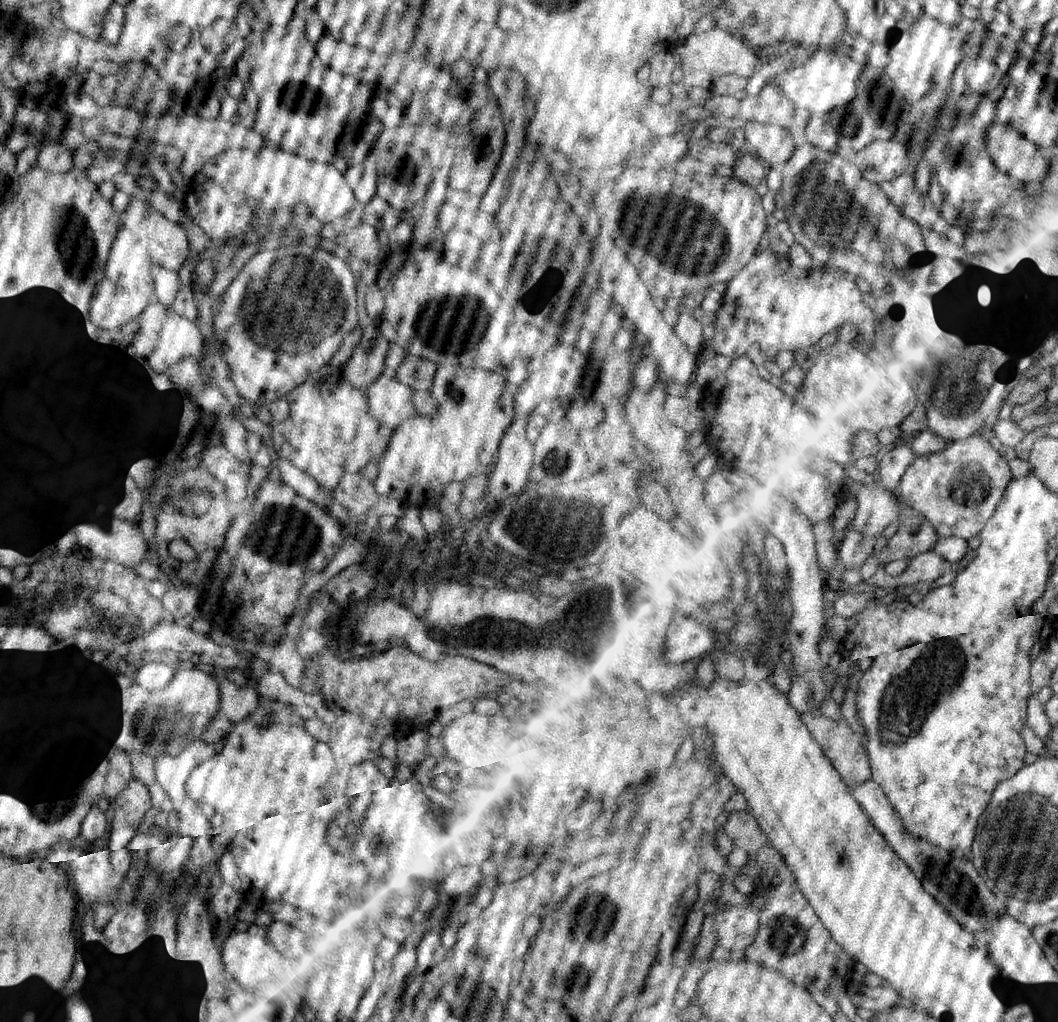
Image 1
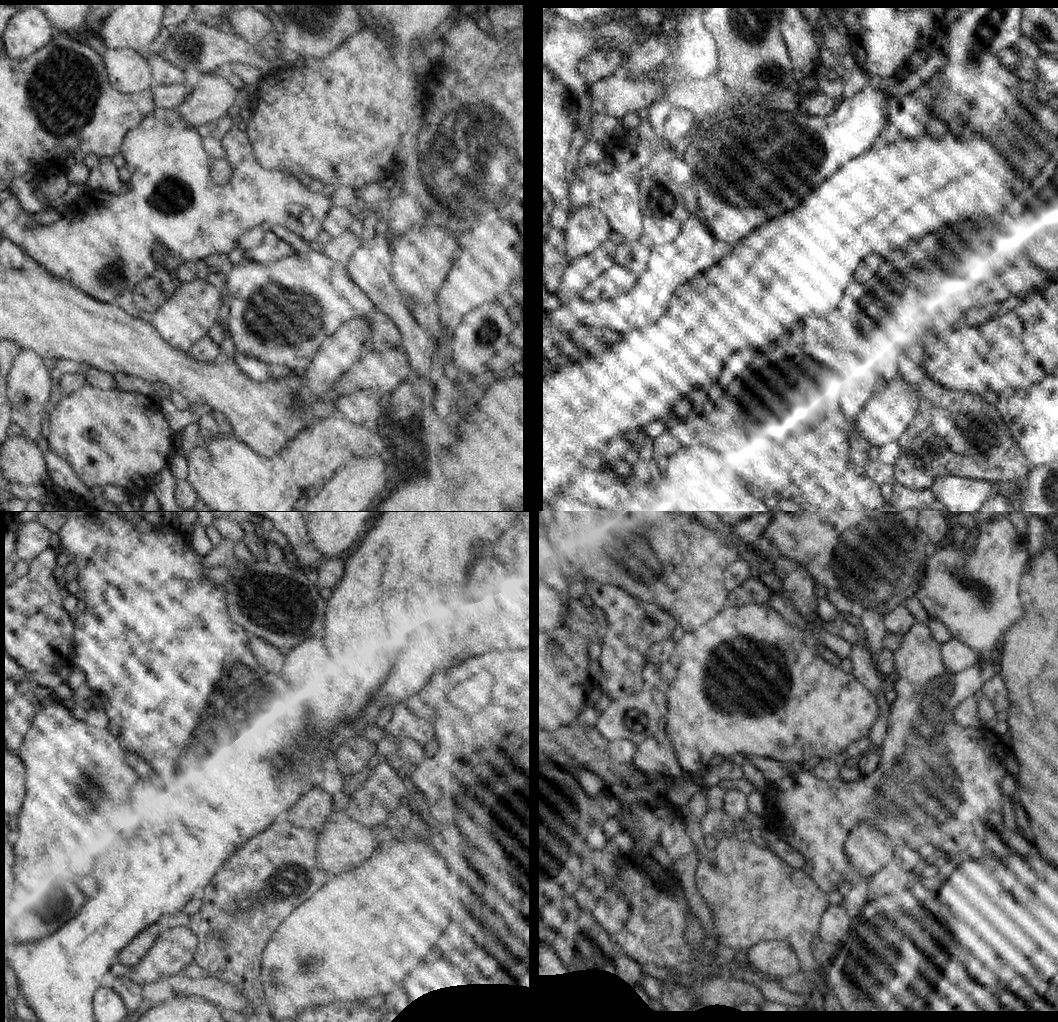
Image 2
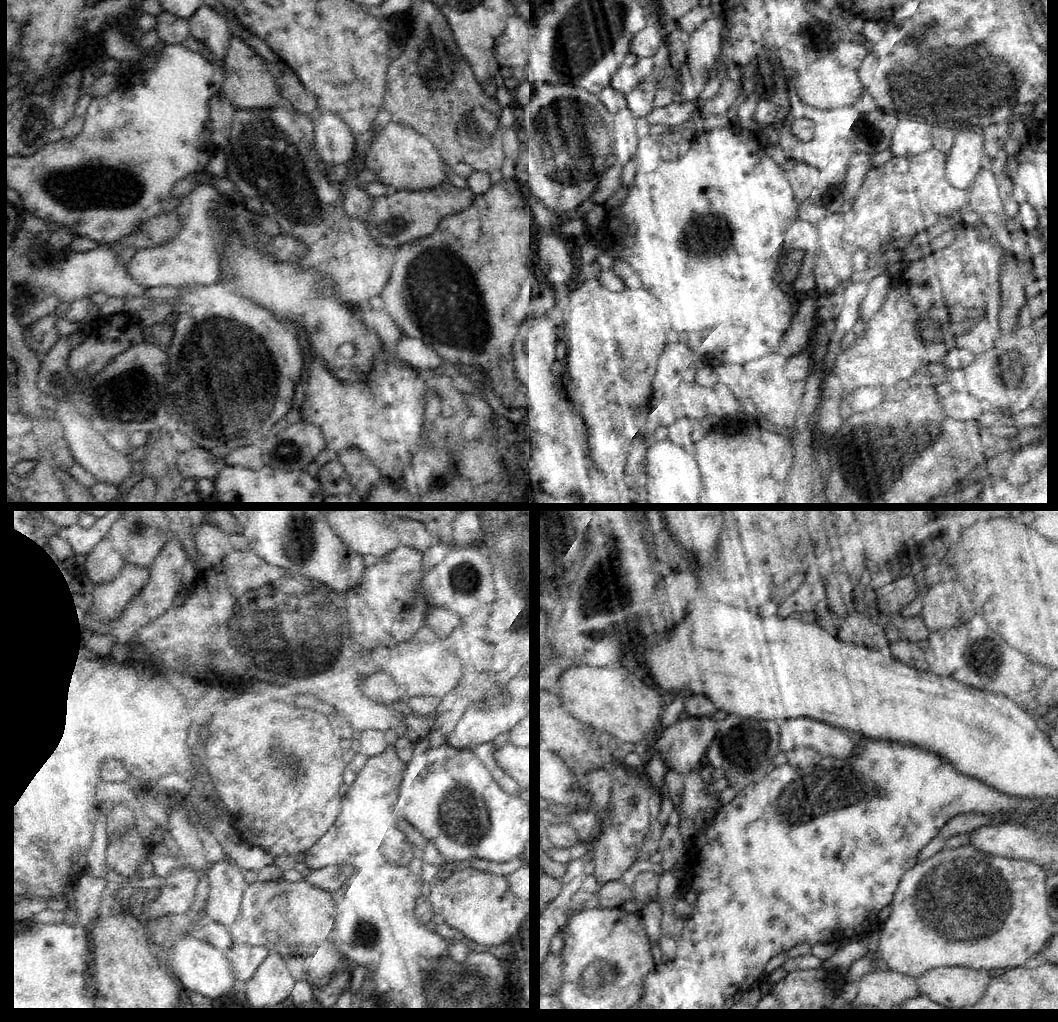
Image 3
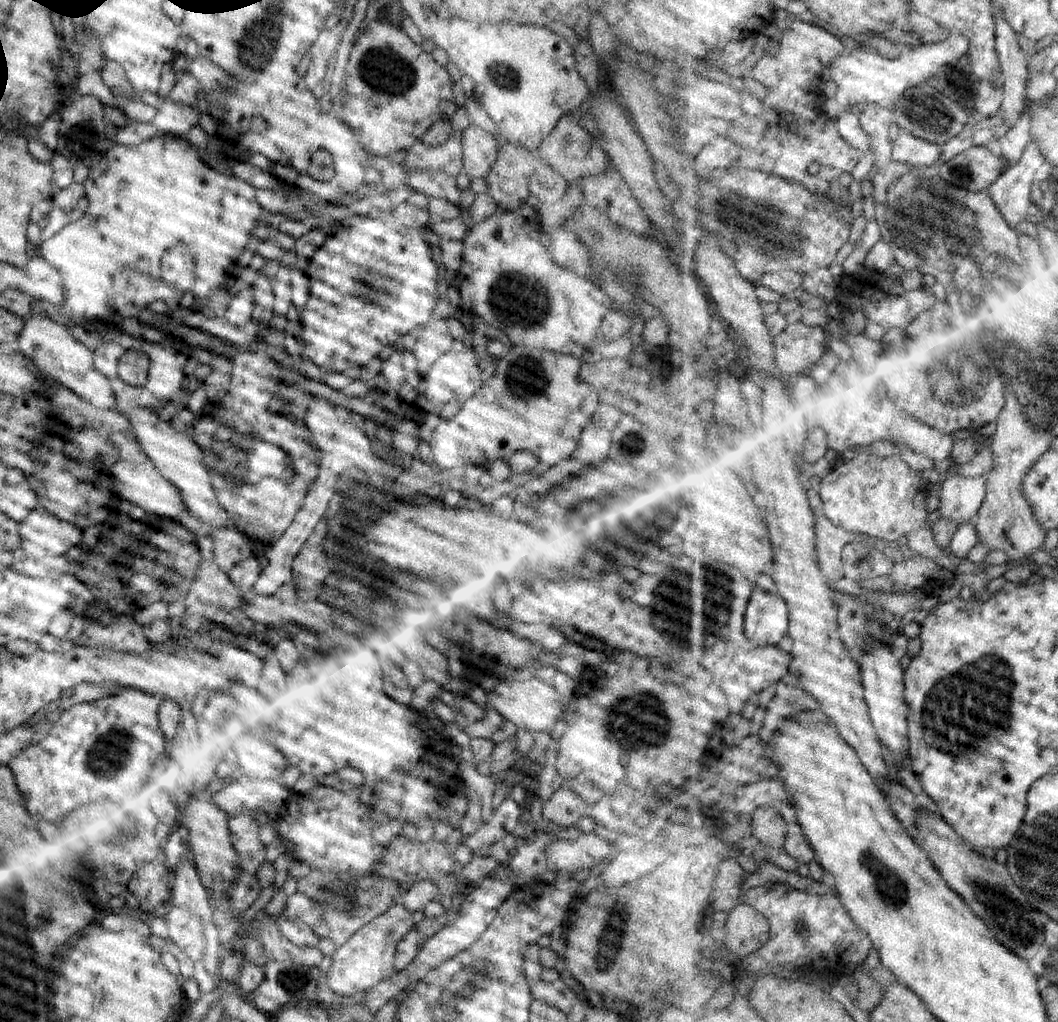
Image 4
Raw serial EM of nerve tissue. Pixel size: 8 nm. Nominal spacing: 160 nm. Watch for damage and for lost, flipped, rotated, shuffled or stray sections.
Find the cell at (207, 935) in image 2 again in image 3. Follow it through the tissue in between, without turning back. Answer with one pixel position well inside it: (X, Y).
(972, 655)

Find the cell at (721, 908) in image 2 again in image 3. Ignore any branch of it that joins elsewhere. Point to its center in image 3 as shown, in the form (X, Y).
(904, 197)

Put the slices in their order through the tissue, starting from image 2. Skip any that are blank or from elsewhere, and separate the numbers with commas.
2, 3, 1, 4

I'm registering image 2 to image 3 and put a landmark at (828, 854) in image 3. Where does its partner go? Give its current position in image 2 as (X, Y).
(171, 667)

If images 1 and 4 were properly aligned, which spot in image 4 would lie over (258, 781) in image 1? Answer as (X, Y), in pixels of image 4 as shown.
(331, 740)

